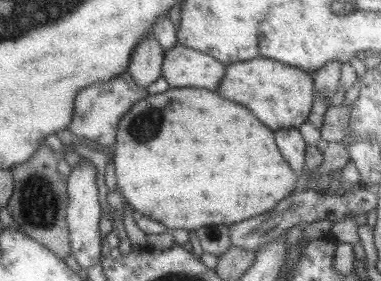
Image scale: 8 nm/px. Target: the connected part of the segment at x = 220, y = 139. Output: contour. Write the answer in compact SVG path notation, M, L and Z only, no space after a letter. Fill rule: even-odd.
M169 87L166 91L156 94L148 94L146 97L135 101L126 113L123 113L116 124L115 140L113 143L114 175L116 187L119 189L125 203L132 211L141 214L143 217L162 223L164 228L169 230L198 230L200 227L210 225L226 225L239 223L240 221L267 213L274 209L283 197L292 193L297 174L283 160L282 154L278 151L273 131L260 123L248 109L233 101L224 99L220 94L209 89L195 87Z

